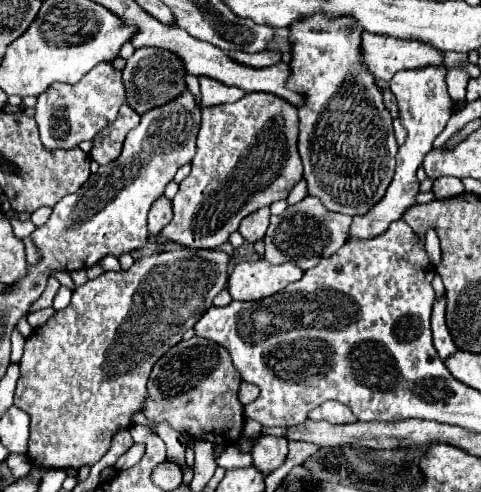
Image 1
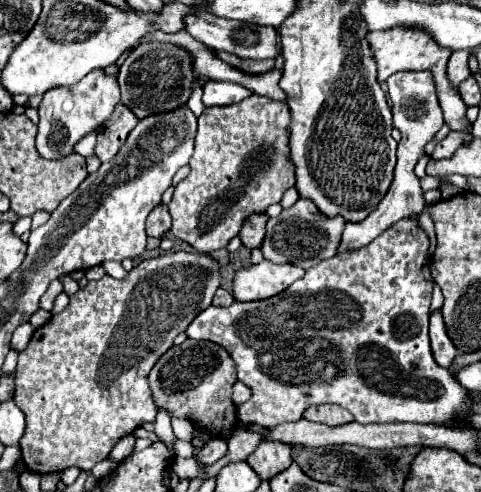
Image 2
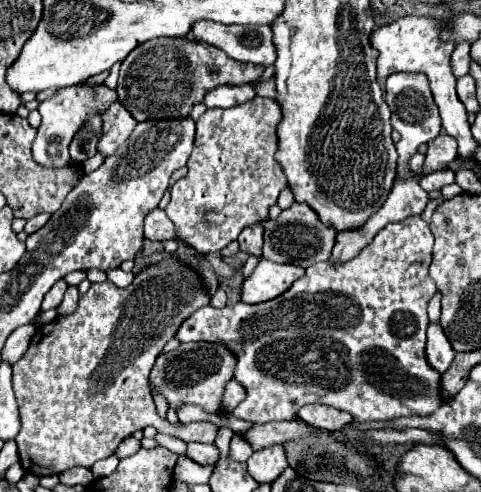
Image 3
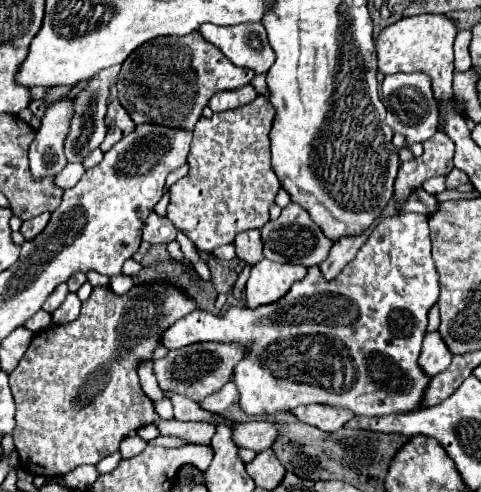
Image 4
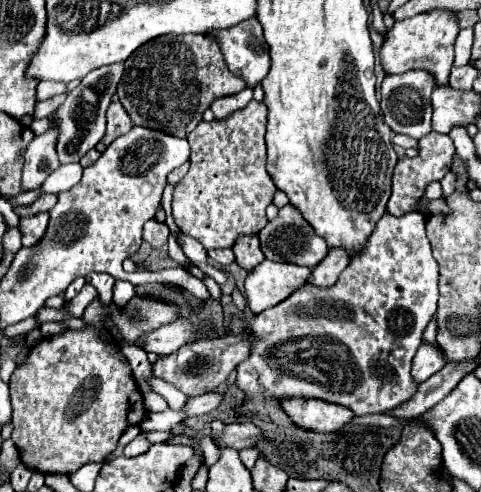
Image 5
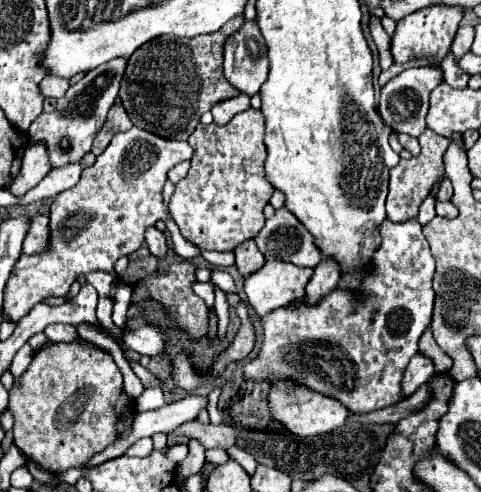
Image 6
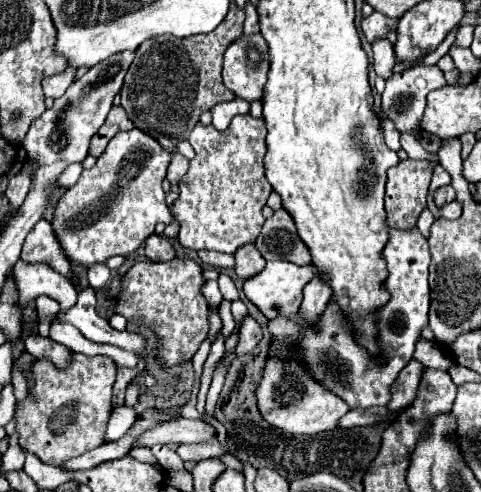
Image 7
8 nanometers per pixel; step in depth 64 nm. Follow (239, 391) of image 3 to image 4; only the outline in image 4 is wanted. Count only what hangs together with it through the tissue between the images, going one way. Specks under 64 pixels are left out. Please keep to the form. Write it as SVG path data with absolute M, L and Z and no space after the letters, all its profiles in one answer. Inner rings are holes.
M228 382L224 388L220 388L218 392L214 392L214 394L210 394L210 396L206 396L202 402L198 402L198 406L202 408L202 410L206 410L206 412L222 412L222 410L226 410L228 406L232 406L236 400L238 400L240 396L238 396L238 392L236 392L236 384L232 384L232 382Z

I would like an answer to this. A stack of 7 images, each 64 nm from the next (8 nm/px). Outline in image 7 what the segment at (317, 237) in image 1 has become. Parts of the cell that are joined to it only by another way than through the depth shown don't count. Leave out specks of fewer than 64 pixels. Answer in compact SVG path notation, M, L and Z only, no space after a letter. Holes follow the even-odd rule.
M276 210L262 226L256 238L256 248L264 260L286 260L298 266L312 264L310 252L304 242L296 236L292 216L284 210Z

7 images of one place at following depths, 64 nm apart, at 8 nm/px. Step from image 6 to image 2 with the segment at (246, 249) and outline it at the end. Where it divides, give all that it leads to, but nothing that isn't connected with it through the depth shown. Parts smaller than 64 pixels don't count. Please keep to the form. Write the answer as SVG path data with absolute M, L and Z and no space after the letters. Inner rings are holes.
M260 214L260 216L250 216L246 222L244 222L244 228L240 230L240 240L246 248L254 250L254 248L260 248L262 246L262 240L264 240L264 232L266 232L266 214Z

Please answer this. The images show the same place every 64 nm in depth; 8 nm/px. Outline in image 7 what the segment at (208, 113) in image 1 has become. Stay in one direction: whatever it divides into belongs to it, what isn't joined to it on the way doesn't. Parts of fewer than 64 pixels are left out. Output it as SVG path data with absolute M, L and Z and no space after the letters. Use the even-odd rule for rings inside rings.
M250 114L248 116L236 116L230 126L220 132L212 124L196 124L194 130L188 136L192 148L196 150L194 160L190 160L190 170L180 180L180 198L174 204L174 214L180 224L178 240L184 248L192 250L216 250L216 252L230 252L234 254L244 244L254 244L256 236L260 234L260 228L264 224L262 206L266 204L266 198L272 192L272 186L268 184L264 176L264 156L268 152L266 148L266 126L264 120L256 120Z

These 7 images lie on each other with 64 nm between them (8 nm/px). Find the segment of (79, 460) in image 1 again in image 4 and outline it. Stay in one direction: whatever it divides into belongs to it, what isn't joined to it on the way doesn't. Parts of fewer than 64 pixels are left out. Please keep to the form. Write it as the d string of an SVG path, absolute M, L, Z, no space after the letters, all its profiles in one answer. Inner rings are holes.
M166 282L132 286L132 290L124 296L116 296L110 288L94 288L92 296L82 304L76 322L38 332L20 364L10 374L10 388L16 402L16 428L12 438L20 456L20 466L34 476L62 476L82 464L98 464L104 456L118 450L128 432L146 424L156 424L162 436L178 436L194 444L208 444L214 434L212 424L162 420L154 412L152 400L144 394L136 374L138 362L150 360L152 352L158 348L160 332L190 314L194 308L194 300L184 296L178 288L166 286Z

